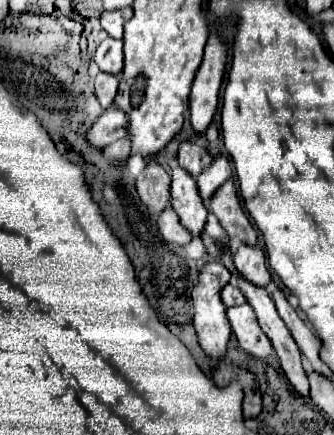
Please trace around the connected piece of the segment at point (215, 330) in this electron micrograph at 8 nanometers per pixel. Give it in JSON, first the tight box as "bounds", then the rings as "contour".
{"bounds":[191,260,231,358],"contour":[[[211,260],[201,270],[197,286],[191,292],[191,296],[193,296],[193,308],[195,308],[195,312],[193,312],[193,326],[195,326],[195,332],[197,332],[201,348],[211,358],[221,358],[225,354],[227,342],[229,342],[229,336],[231,336],[231,324],[229,324],[227,316],[225,316],[225,306],[223,306],[221,296],[219,296],[221,290],[223,290],[223,286],[229,282],[229,278],[231,278],[229,270],[221,262]]]}

